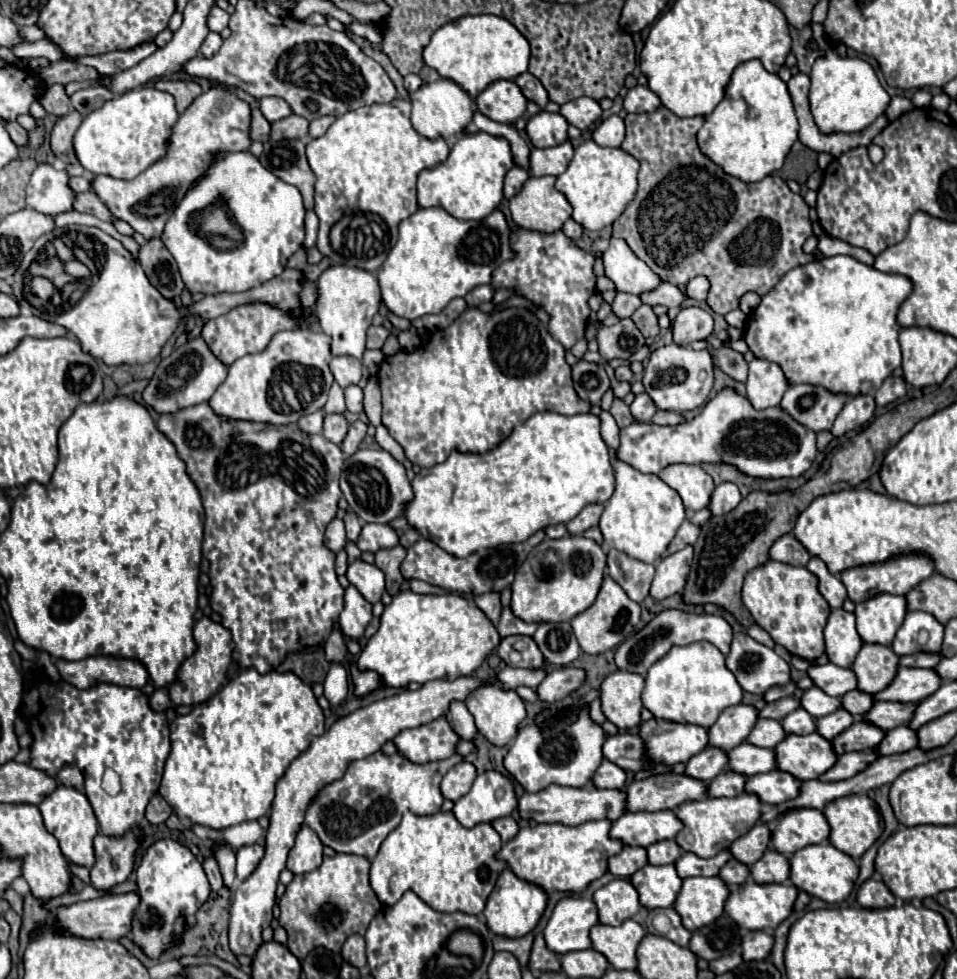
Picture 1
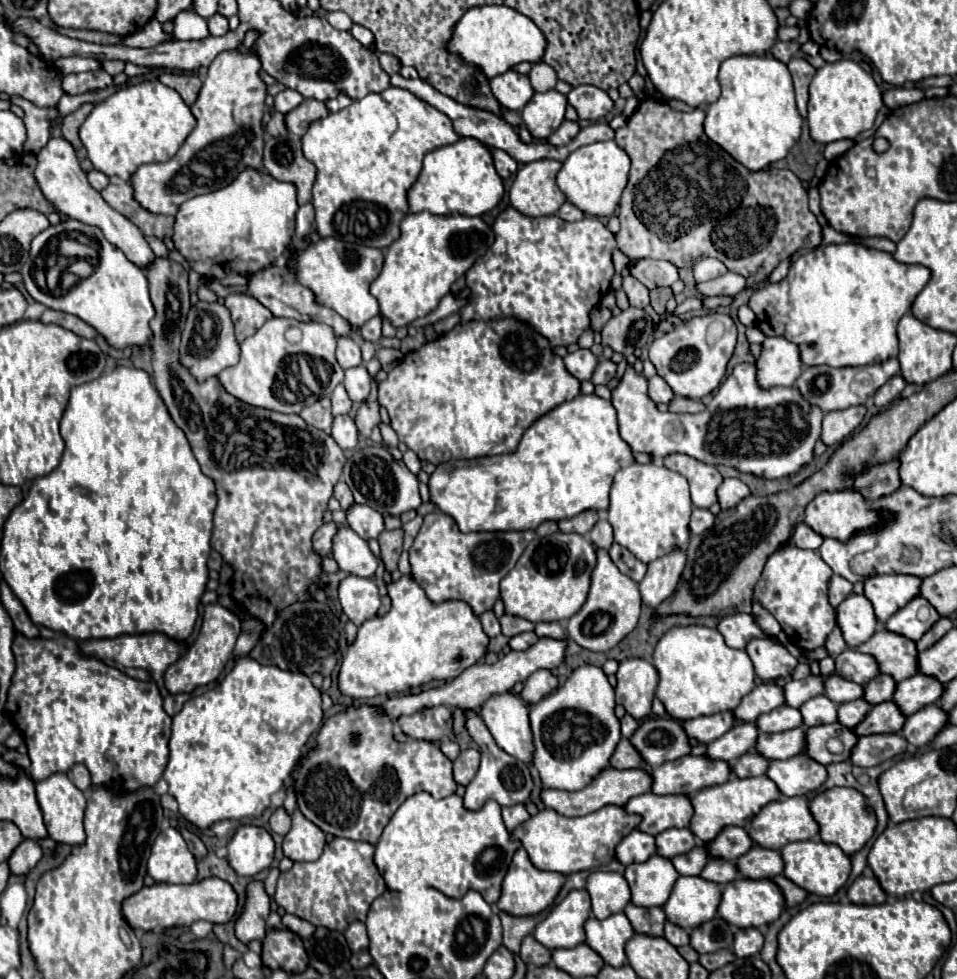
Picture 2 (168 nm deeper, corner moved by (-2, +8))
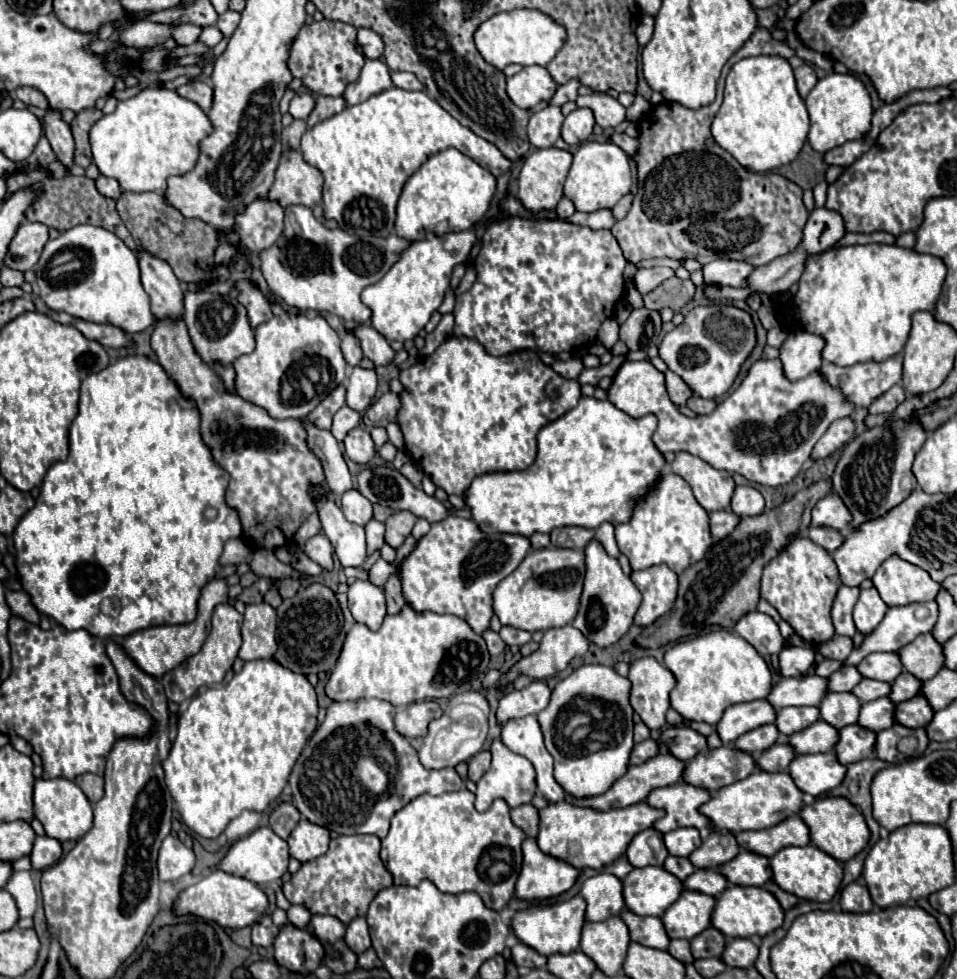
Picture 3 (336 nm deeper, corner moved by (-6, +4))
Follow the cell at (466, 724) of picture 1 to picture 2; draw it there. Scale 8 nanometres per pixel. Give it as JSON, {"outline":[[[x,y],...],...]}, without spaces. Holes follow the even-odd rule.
{"outline":[[[464,710],[464,726],[466,726],[468,734],[472,736],[472,740],[478,742],[478,746],[482,750],[480,768],[478,768],[474,780],[466,786],[464,806],[468,810],[480,810],[488,800],[496,800],[500,806],[514,806],[514,804],[526,802],[530,798],[530,792],[532,792],[532,786],[534,786],[532,776],[530,776],[530,768],[524,762],[520,762],[518,758],[506,754],[504,750],[500,750],[496,746],[486,724],[482,722],[482,718],[474,710]]]}

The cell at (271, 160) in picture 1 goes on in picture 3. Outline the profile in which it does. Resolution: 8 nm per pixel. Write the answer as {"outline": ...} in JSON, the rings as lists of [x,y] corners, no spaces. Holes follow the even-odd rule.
{"outline":[[[284,148],[276,170],[276,180],[268,192],[268,200],[280,206],[302,204],[314,208],[322,202],[324,178],[320,170],[302,160],[300,150]]]}

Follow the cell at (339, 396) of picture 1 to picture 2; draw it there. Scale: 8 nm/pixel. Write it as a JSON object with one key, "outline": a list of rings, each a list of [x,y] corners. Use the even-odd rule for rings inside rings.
{"outline":[[[342,384],[336,386],[336,390],[332,392],[330,400],[332,400],[332,414],[334,414],[334,416],[338,416],[338,414],[348,414],[350,408],[352,408],[352,400],[348,398],[348,392],[346,392],[346,388],[344,388]]]}

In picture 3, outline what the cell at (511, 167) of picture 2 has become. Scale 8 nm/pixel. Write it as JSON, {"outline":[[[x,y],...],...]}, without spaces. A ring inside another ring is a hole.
{"outline":[[[390,88],[370,100],[346,106],[340,114],[318,122],[302,136],[300,152],[310,166],[316,166],[324,176],[324,216],[350,230],[344,220],[344,210],[356,200],[360,208],[362,234],[382,236],[394,232],[396,202],[404,182],[432,156],[446,148],[456,148],[468,158],[476,160],[482,168],[490,170],[496,178],[510,170],[510,162],[484,138],[476,136],[470,128],[452,118],[436,100],[424,92],[408,92],[402,88]]]}

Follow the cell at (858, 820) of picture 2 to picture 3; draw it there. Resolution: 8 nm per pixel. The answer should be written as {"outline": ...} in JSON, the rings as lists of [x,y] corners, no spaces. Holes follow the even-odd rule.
{"outline":[[[836,796],[816,798],[812,804],[808,804],[800,810],[800,818],[810,830],[812,844],[816,848],[824,850],[826,854],[830,854],[838,862],[846,862],[846,860],[854,858],[868,844],[870,830],[864,822],[864,816],[846,798],[836,798]]]}

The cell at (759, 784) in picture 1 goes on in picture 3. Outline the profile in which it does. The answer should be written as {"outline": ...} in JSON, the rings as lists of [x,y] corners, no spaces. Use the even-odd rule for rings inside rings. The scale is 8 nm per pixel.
{"outline":[[[836,752],[802,754],[796,756],[788,772],[802,792],[820,796],[844,780],[846,766],[838,762]]]}

